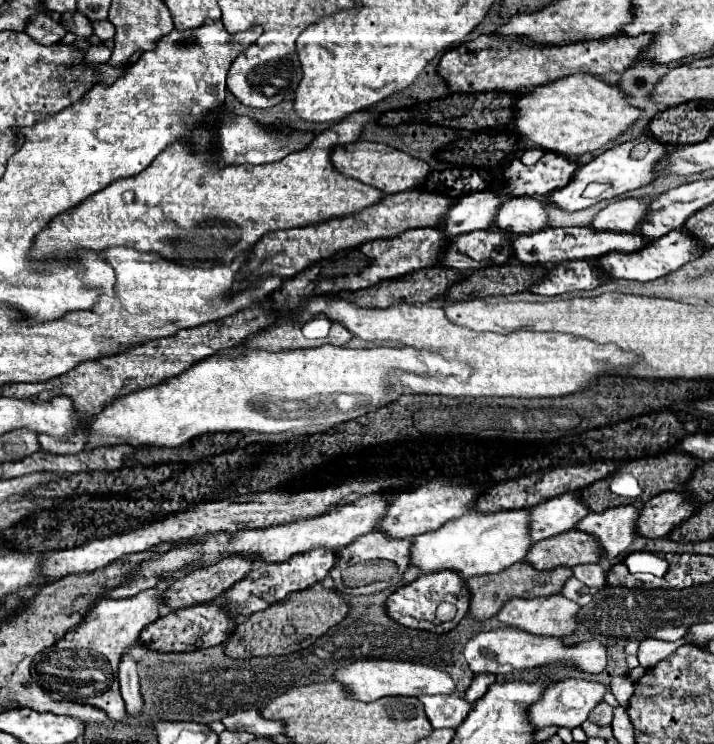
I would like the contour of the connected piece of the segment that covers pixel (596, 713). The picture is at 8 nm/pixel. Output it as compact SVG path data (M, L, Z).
M602 701L598 703L592 711L590 711L590 721L596 723L596 725L610 725L612 723L612 707Z

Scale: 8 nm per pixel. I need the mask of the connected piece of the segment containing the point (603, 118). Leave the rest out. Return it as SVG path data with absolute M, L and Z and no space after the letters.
M576 73L522 93L514 101L512 125L522 139L532 141L546 151L572 157L596 151L614 141L640 115L642 111L628 105L626 95L616 85L608 85L594 75Z

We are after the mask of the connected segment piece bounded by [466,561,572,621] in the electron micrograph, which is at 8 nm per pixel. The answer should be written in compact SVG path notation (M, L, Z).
M514 563L508 569L494 573L494 575L486 575L486 577L474 577L470 581L466 581L466 589L470 591L470 617L474 617L476 621L486 621L490 617L496 617L496 613L500 611L500 607L514 599L514 597L522 597L522 599L534 599L534 597L550 597L550 595L558 595L562 593L564 583L572 577L572 569L570 567L556 567L552 571L538 571L528 563Z

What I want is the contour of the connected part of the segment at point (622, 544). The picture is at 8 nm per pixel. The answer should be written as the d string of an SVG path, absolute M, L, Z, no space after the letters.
M636 505L606 509L604 513L588 513L578 521L576 529L592 535L602 549L602 559L614 559L636 537Z

